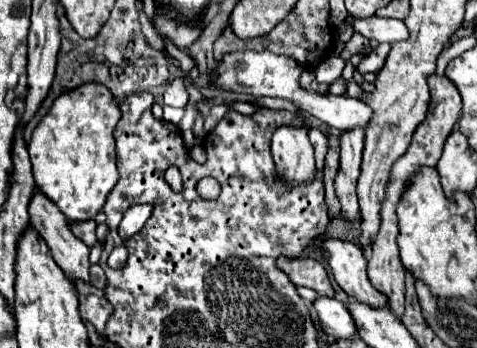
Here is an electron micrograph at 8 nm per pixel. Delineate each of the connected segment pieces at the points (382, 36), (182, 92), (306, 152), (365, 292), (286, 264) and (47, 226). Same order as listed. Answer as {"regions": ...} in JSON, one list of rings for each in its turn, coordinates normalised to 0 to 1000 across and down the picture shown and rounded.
{"regions":[[[[776,46],[776,52],[730,52],[730,69],[738,69],[742,92],[759,98],[771,115],[788,121],[839,121],[851,115],[855,92],[847,80],[843,57],[826,52],[797,52],[797,46]]],[[[369,224],[361,230],[348,259],[344,259],[344,299],[352,305],[365,305],[365,310],[386,310],[398,282],[394,282],[394,264],[390,264],[390,247],[386,247],[386,230],[382,224]]],[[[587,362],[570,391],[570,448],[587,511],[608,534],[654,517],[662,494],[642,362]]],[[[688,684],[675,695],[675,718],[688,736],[688,764],[704,816],[730,851],[784,885],[809,879],[809,851],[792,845],[767,793],[767,741],[755,707],[709,684]]],[[[583,736],[579,764],[604,787],[604,799],[621,816],[621,822],[642,822],[662,833],[675,851],[696,856],[700,833],[692,816],[692,799],[679,776],[679,764],[654,741],[600,741],[600,736]]],[[[75,552],[71,575],[63,575],[63,632],[80,672],[96,690],[109,741],[134,793],[147,810],[184,810],[189,713],[147,667],[147,649],[130,632],[122,598],[113,598],[96,563],[84,563],[84,552]]]]}

